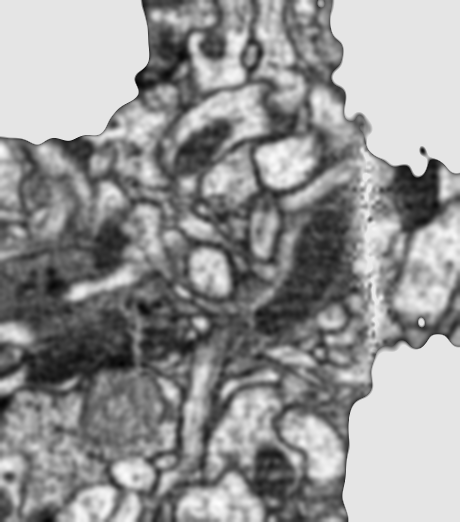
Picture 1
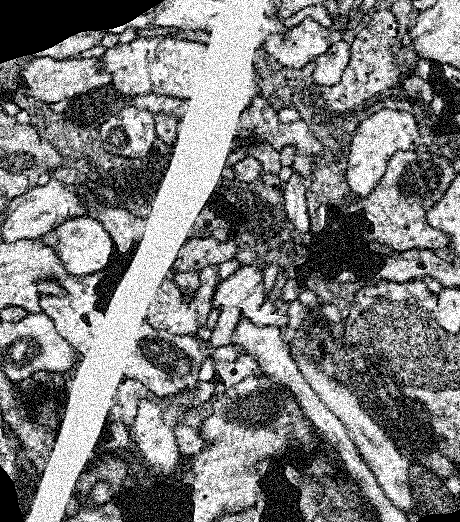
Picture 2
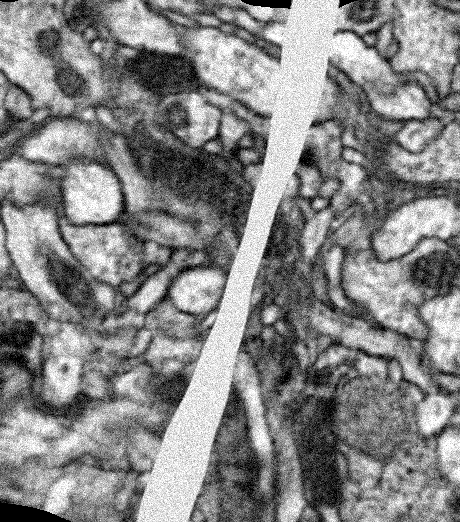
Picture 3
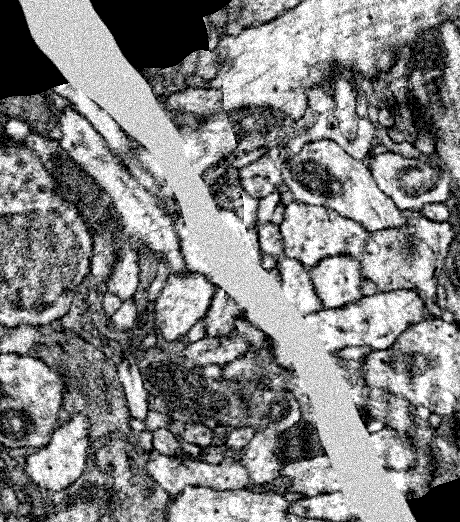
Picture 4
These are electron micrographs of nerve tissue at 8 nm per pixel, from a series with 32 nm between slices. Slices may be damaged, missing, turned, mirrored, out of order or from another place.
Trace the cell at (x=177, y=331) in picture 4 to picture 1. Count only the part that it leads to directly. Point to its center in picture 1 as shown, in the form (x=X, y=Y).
(x=210, y=270)

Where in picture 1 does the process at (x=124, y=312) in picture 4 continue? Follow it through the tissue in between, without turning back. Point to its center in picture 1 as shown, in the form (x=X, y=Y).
(x=202, y=321)

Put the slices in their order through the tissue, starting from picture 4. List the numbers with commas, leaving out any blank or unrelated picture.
4, 2, 3, 1

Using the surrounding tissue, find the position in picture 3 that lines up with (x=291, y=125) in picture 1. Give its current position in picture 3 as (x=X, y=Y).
(x=51, y=181)

